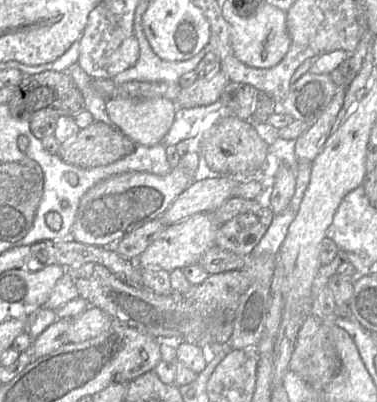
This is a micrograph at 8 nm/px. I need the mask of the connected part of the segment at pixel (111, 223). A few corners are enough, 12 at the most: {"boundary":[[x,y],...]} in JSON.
{"boundary":[[111,176],[80,200],[72,239],[110,247],[158,219],[194,181]]}

